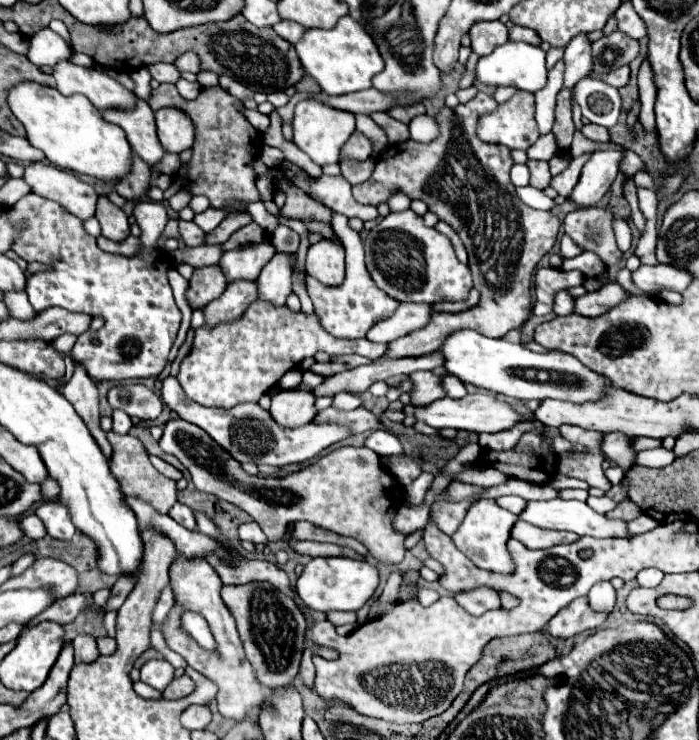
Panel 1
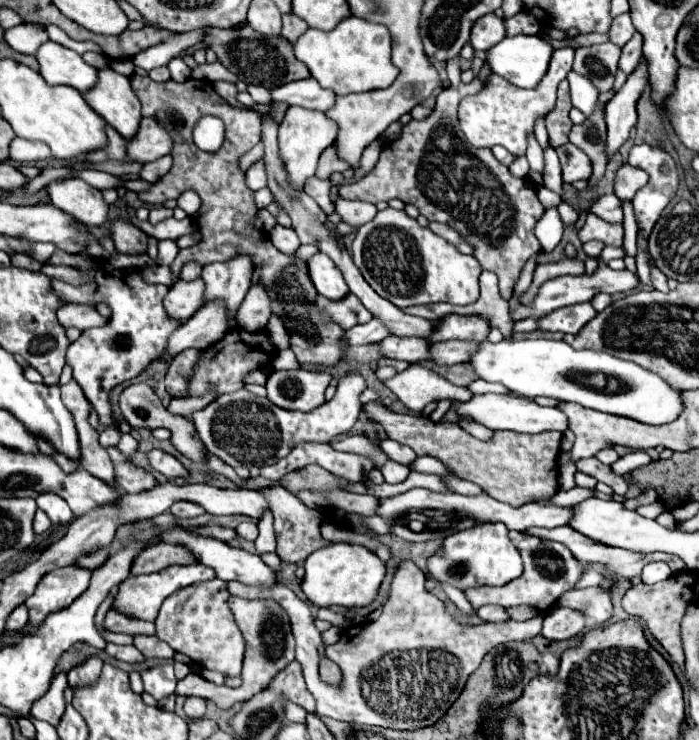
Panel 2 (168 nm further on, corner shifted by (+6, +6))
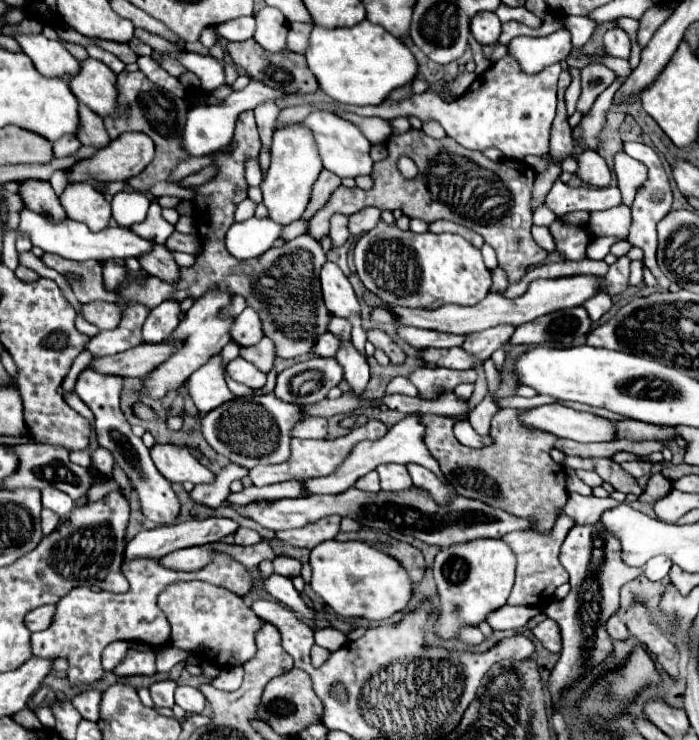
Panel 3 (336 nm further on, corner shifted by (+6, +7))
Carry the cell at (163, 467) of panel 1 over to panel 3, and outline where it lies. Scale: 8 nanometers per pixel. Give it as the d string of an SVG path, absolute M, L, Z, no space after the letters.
M154 444L150 450L154 464L170 482L192 482L206 484L210 476L214 476L208 468L204 468L186 446L176 444Z

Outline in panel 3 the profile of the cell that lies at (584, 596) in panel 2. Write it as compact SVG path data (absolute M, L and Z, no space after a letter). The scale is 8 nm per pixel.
M612 616L606 624L608 628L608 634L612 636L612 640L628 640L630 634L628 634L628 628L618 620L618 616Z

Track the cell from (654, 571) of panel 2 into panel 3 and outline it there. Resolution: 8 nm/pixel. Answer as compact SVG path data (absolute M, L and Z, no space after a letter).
M654 556L654 558L644 566L644 574L646 574L650 580L662 580L662 578L668 576L670 566L672 566L672 560L670 560L670 558L666 558L666 556Z

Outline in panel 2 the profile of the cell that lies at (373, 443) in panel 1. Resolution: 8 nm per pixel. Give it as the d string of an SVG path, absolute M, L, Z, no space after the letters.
M382 439L382 441L380 441L380 449L382 449L392 461L402 463L402 465L410 465L410 463L416 459L416 453L414 453L410 447L400 445L400 443L392 441L392 439Z

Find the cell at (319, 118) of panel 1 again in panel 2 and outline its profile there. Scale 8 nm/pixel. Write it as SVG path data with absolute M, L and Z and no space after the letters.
M288 107L284 121L280 123L278 129L278 141L280 141L280 157L286 165L286 171L290 175L288 179L292 185L300 189L304 187L304 181L316 173L320 153L334 143L336 135L338 135L338 125L334 125L334 121L326 117L326 113L310 111L304 107Z

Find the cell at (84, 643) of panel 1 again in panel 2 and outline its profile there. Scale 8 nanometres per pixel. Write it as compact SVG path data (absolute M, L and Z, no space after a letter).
M88 655L82 665L76 665L68 671L68 683L92 683L98 679L98 673L102 669L102 661L96 655Z

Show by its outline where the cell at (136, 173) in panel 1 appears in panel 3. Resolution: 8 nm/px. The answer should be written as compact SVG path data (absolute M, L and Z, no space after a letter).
M78 104L78 118L80 118L80 124L78 124L76 136L78 136L78 140L82 144L102 148L102 146L106 146L110 142L110 138L106 136L104 122L96 112L92 112L84 104Z

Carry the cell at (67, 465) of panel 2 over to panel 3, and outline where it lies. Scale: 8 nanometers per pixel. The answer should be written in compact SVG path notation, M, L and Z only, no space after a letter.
M86 448L86 450L78 450L78 452L72 452L72 454L70 454L70 460L72 460L74 464L78 464L78 466L90 468L92 454L90 454L90 450L88 450L88 448Z

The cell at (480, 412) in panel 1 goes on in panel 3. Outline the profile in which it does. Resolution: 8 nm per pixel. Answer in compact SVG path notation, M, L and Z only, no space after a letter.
M562 404L538 406L520 414L522 422L532 428L542 428L558 438L576 442L610 442L616 440L616 424L590 412L578 412Z

